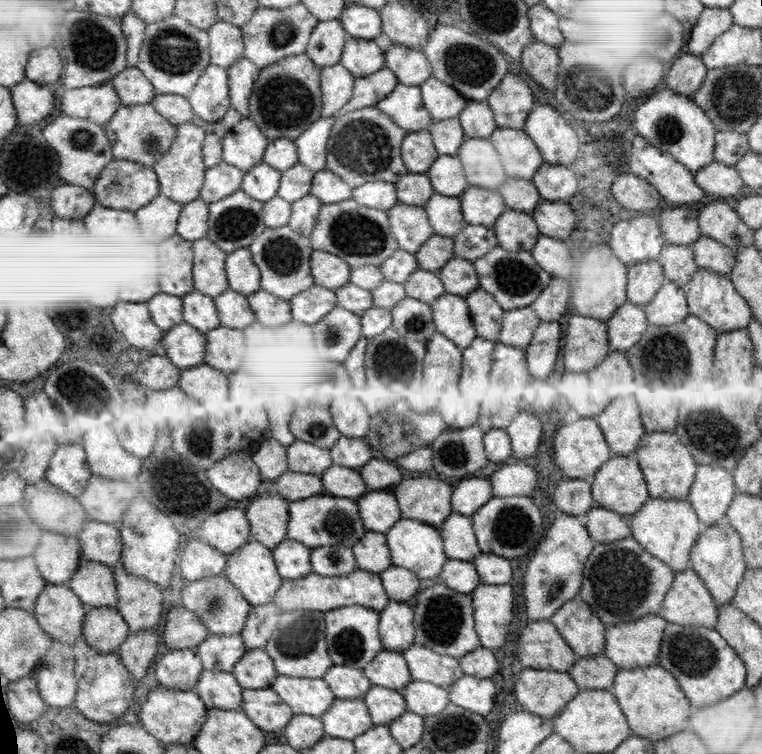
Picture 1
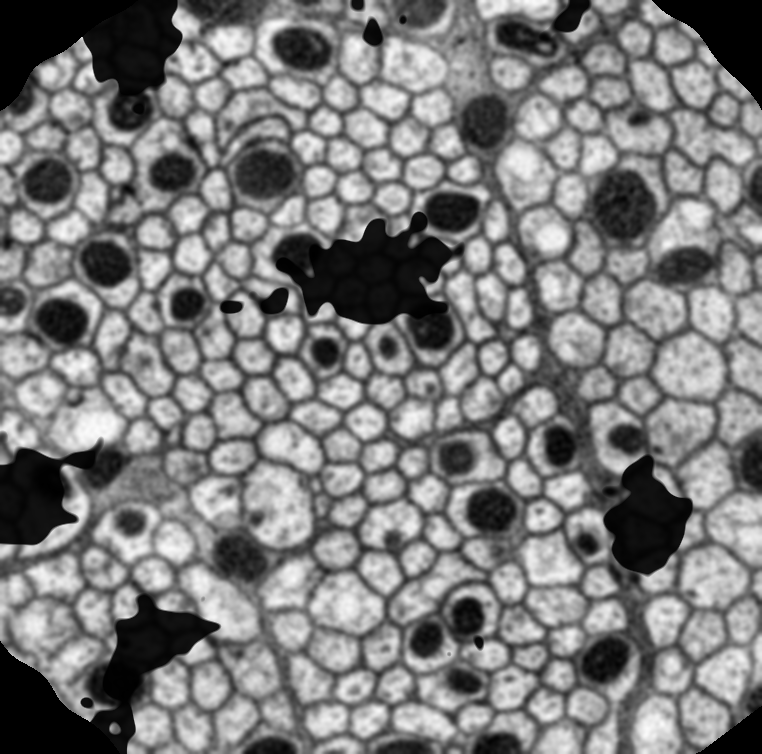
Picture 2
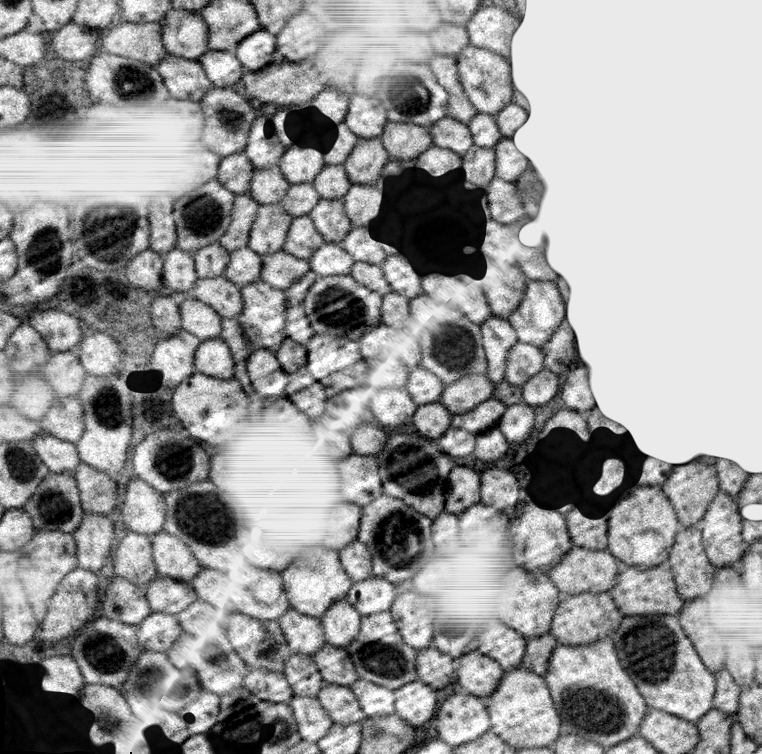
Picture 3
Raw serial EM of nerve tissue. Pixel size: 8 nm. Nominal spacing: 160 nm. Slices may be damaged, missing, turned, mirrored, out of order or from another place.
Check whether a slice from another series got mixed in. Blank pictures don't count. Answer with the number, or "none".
none

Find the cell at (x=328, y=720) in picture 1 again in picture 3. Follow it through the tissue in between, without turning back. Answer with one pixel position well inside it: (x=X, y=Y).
(x=302, y=674)

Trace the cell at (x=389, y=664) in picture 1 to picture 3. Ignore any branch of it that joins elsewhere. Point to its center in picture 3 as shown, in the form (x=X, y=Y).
(x=342, y=623)

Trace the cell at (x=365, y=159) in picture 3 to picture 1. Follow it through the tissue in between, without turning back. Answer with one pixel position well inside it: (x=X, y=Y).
(x=330, y=187)

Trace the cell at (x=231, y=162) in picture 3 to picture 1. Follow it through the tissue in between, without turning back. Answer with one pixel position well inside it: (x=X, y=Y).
(x=194, y=224)

